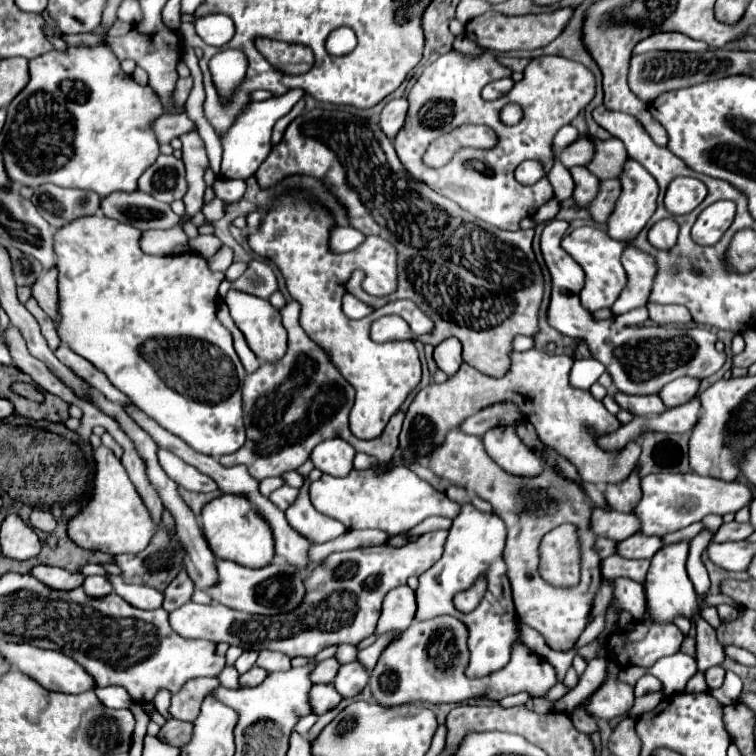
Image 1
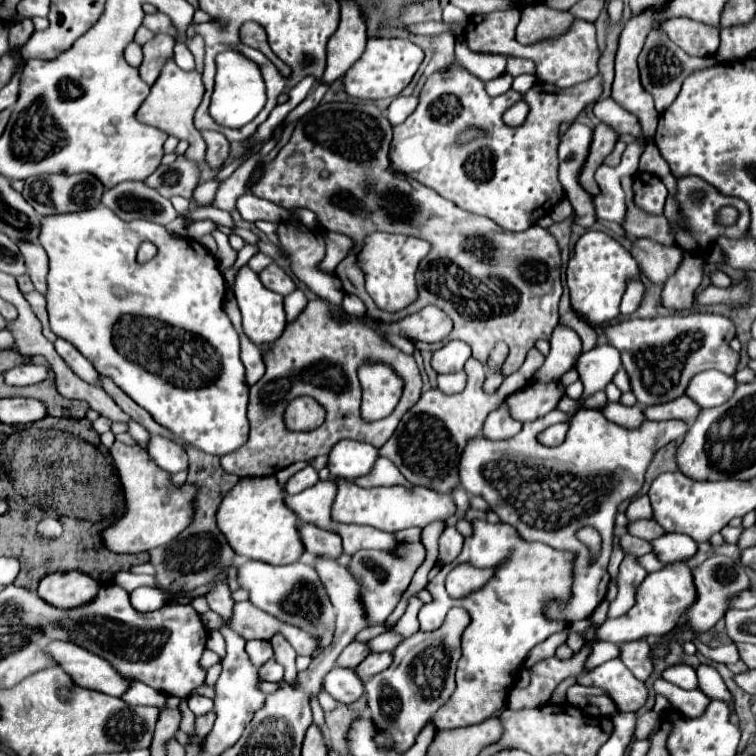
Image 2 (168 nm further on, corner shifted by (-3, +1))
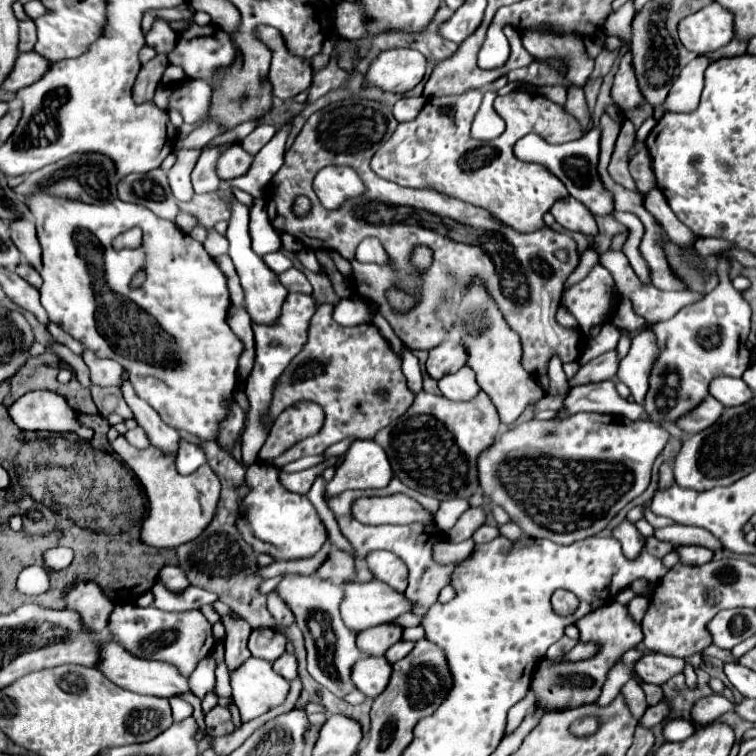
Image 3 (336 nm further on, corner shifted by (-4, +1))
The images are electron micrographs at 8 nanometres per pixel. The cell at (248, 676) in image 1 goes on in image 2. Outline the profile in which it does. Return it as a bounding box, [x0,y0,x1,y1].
[259,660,283,682]

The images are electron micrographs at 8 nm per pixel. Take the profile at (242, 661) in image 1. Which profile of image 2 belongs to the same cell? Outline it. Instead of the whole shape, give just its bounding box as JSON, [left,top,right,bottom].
[245,640,273,666]

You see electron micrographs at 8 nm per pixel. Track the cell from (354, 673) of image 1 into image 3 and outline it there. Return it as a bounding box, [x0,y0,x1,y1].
[384,640,416,662]

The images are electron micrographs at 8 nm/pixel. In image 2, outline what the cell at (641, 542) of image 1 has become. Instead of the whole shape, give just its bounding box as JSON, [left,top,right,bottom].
[649,534,697,564]

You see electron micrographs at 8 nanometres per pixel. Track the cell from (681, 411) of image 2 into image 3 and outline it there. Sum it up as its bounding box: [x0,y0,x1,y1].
[678,396,724,434]

